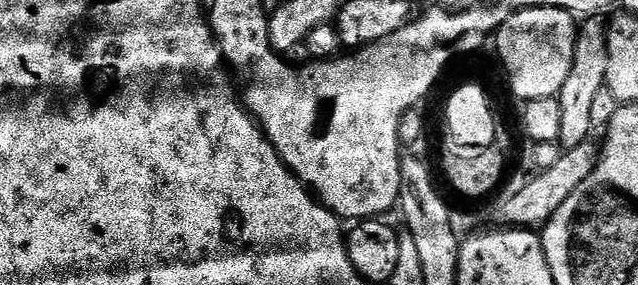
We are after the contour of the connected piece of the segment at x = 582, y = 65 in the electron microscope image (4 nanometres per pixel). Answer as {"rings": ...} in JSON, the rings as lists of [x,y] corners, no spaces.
{"rings":[[[589,16],[577,28],[574,40],[572,69],[560,93],[556,98],[560,101],[560,137],[558,143],[569,149],[587,142],[595,130],[592,125],[592,104],[596,92],[605,86],[608,69],[608,47],[606,28],[607,22],[603,16]]]}

